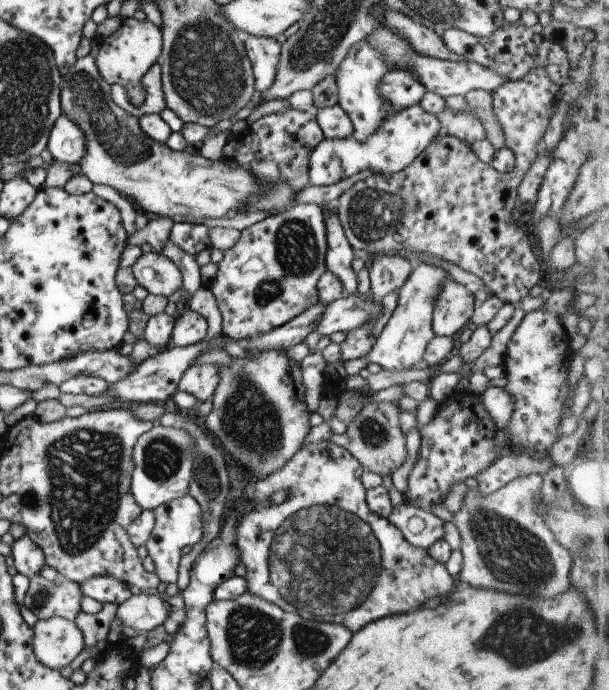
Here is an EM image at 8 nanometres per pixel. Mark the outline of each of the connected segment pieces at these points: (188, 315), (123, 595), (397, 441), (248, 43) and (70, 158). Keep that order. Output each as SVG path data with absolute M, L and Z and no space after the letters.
M188 309L174 320L171 338L178 348L188 348L204 341L206 330L208 330L208 322L204 320L204 316Z
M108 576L92 577L83 582L80 588L82 588L84 596L90 596L100 604L106 604L106 602L112 602L112 604L115 602L118 605L124 604L132 596L130 586L126 586L118 578Z
M369 402L347 426L346 436L350 440L348 450L352 456L362 465L364 471L375 472L380 476L391 476L395 470L401 467L407 459L406 436L404 436L400 418L399 408L395 404L382 402Z
M244 34L242 39L254 72L254 88L258 92L264 92L274 82L280 60L281 44L268 36Z
M62 113L52 127L46 148L55 161L76 164L86 154L86 138L78 124Z

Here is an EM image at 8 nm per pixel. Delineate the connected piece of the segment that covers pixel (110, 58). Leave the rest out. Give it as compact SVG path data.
M134 17L121 20L120 27L108 37L98 39L99 52L95 58L96 66L103 83L107 86L122 84L126 88L126 94L130 96L130 102L134 105L142 105L146 98L146 90L142 87L142 78L157 62L162 54L162 33L158 26L149 18L138 20Z

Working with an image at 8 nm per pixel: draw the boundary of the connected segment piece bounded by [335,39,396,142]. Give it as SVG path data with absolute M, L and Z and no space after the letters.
M366 39L354 44L348 51L342 64L336 69L335 79L338 84L337 104L350 116L350 120L354 124L352 135L356 140L362 140L362 142L368 140L370 134L374 134L382 126L382 122L396 111L388 100L384 100L378 94L380 80L382 80L382 76L386 75L388 71L388 64L384 60L384 54L378 48L372 48L366 42Z

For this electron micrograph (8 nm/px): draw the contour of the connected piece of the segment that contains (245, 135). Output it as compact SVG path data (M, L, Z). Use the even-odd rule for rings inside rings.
M316 108L311 111L289 109L264 115L254 123L246 124L243 132L229 136L222 159L228 166L248 168L248 172L254 174L262 184L286 182L298 193L310 185L309 156L324 139L316 112Z

